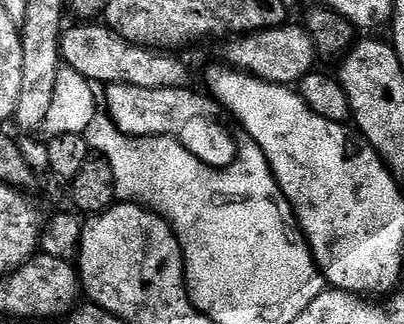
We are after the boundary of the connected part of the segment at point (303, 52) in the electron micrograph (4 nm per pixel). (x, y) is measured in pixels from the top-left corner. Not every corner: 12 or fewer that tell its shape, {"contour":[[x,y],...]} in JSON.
{"contour":[[302,25],[227,43],[225,62],[266,83],[298,85],[315,70]]}

